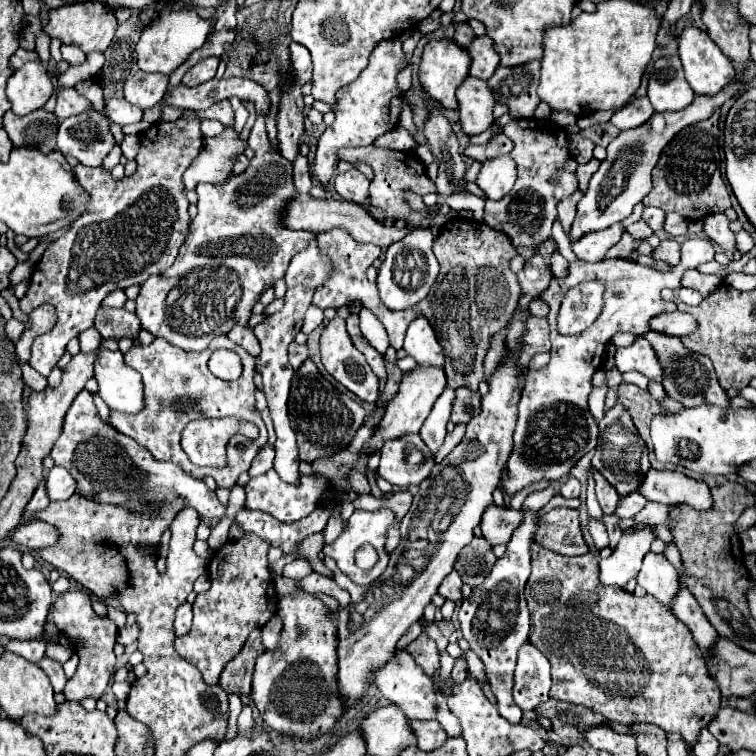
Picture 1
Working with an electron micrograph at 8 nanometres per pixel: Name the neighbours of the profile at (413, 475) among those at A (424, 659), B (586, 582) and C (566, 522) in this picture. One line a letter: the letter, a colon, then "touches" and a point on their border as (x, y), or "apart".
A: apart
B: apart
C: apart

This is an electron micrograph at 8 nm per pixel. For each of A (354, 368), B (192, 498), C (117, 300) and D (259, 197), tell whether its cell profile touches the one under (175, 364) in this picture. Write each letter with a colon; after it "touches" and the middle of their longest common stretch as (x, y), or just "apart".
A: apart
B: touches (152, 453)
C: apart
D: touches (186, 349)

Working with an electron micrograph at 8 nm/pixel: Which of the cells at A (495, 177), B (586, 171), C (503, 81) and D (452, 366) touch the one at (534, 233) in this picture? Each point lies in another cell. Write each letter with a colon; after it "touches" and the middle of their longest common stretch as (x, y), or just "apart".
A: touches (513, 184)
B: touches (578, 179)
C: touches (523, 118)
D: touches (509, 238)

